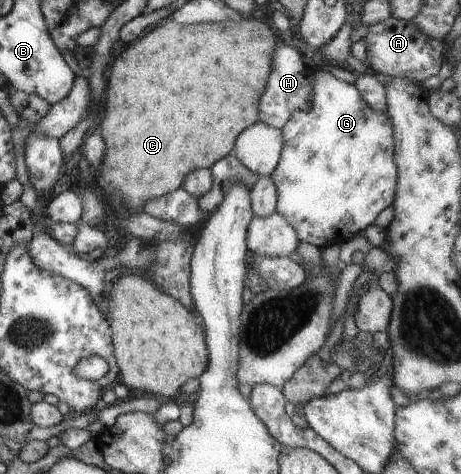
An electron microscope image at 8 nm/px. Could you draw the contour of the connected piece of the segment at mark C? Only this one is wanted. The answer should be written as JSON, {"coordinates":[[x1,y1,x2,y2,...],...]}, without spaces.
{"coordinates":[[251,16,242,17,237,21,224,21,224,23,204,22,192,25,180,25,169,20,165,24,155,25,146,34,141,33,138,39,136,38,127,44,127,48,124,48,111,63,112,68,104,90,106,101,103,113,100,113,101,118,98,125,104,144,104,157,100,161,98,171,93,174,95,175,94,181,100,187,102,207,110,209,110,215,114,215,118,221,128,219,130,215,137,213,148,199,166,195,181,187,185,175,188,175,191,171,198,168,209,168,215,161,232,153,236,136,249,125,258,122,258,99,266,89,266,80,270,71,270,57,272,57,272,53,274,53,278,44,278,38,268,25]]}

